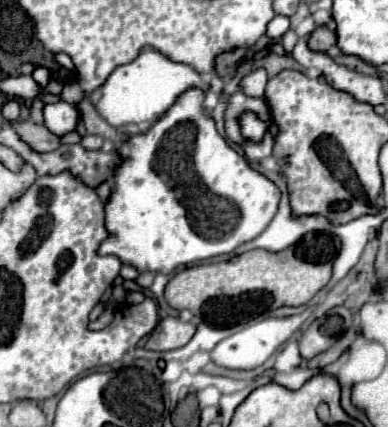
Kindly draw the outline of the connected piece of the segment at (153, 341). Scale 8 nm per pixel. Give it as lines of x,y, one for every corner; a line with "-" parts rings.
164,317
148,337
144,347
152,351
178,349
178,347
184,347
194,337
194,333
196,333
196,327
192,323
186,323
180,317

